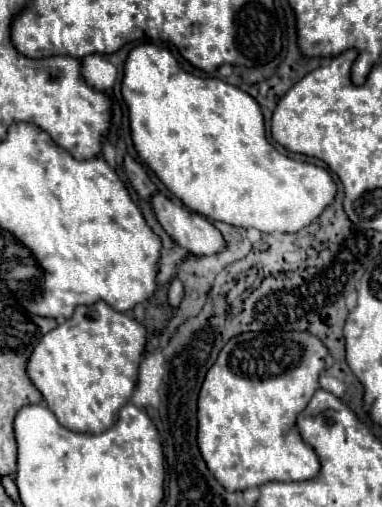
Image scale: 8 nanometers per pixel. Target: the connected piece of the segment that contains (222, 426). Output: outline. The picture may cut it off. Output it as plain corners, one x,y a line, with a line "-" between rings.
290,331
290,333
242,333
224,345
216,362
206,373
206,379
202,383
202,391
198,393
198,449
202,453
202,459
210,467
210,473
218,479
218,483
222,483
222,487
226,487
226,491
242,491
248,487
260,487
270,481
308,481
318,475
320,461
318,461
314,449
300,439
300,433
296,429
296,417
310,403
316,389
320,389
318,375
324,369
326,355
328,355
328,351
320,339
316,339
310,333
296,333
296,331

